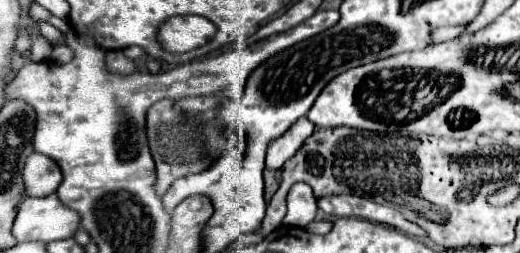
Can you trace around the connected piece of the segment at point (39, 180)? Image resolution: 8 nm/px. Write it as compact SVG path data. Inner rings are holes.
M33 152L25 160L23 168L23 182L27 196L39 196L45 198L53 194L61 184L61 170L57 168L57 162L49 160L47 156L41 156Z

